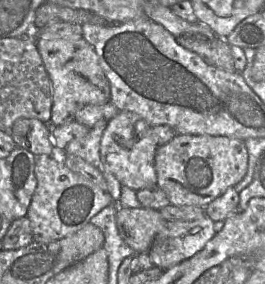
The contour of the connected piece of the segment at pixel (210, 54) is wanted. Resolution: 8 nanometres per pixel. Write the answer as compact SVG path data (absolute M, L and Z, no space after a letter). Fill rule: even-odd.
M188 35L175 38L180 46L198 54L207 64L228 72L236 71L230 46L223 38L217 37L213 41L201 41Z

